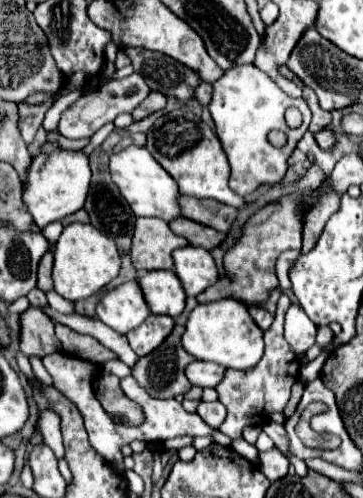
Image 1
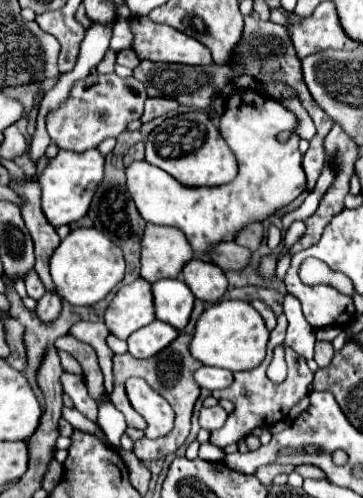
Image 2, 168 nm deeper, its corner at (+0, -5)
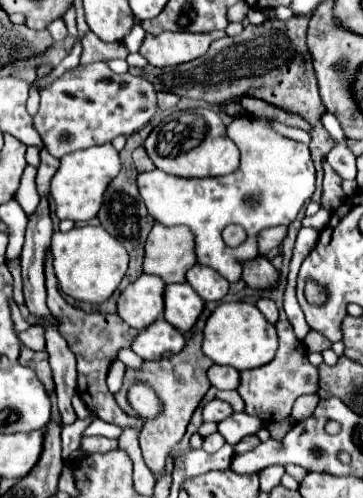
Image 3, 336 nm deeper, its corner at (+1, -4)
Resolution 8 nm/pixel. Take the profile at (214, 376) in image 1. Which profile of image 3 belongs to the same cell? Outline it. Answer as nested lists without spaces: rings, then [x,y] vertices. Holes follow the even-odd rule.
[[[212,364],[208,368],[208,380],[218,390],[234,390],[234,388],[238,388],[240,372],[236,368],[232,368],[232,366]]]

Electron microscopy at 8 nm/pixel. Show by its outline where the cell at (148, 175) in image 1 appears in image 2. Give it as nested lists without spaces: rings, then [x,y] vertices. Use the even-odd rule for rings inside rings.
[[[239,91],[229,97],[219,125],[223,139],[239,163],[239,173],[231,183],[219,187],[185,187],[159,167],[135,161],[127,167],[129,193],[145,221],[183,229],[195,259],[211,261],[209,253],[217,243],[233,241],[249,223],[267,221],[305,191],[307,177],[301,165],[299,135],[291,133],[287,141],[277,139],[281,131],[293,131],[295,125],[297,117],[275,99],[255,91]]]

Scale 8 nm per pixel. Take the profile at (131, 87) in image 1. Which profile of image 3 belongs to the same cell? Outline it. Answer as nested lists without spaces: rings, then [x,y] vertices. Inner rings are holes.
[[[106,62],[76,66],[40,92],[40,110],[34,128],[54,158],[106,144],[116,136],[130,136],[146,126],[156,114],[156,90],[140,76],[114,74]]]

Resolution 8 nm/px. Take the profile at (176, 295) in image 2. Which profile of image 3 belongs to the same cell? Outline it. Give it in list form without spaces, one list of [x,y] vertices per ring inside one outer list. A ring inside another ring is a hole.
[[[188,282],[166,286],[164,318],[180,332],[188,332],[194,326],[202,308],[204,300],[192,290],[192,286],[188,286]]]

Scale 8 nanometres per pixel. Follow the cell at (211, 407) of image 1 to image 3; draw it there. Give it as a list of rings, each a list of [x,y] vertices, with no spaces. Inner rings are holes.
[[[214,398],[212,402],[208,402],[204,406],[204,422],[222,422],[224,418],[228,418],[232,414],[232,406],[228,402],[222,402],[218,398]]]

